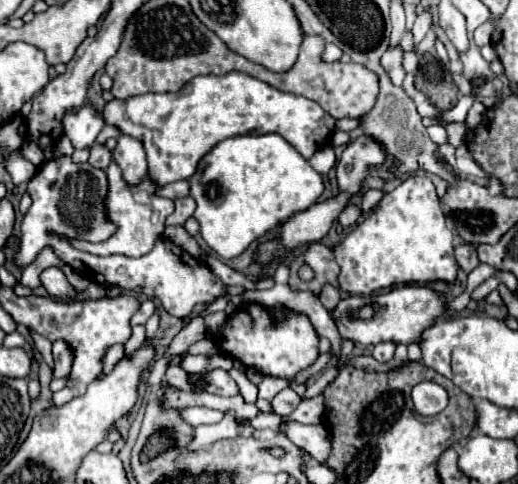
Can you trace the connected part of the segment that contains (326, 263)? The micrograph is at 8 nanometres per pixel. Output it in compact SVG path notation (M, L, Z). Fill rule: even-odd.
M313 242L305 248L303 254L299 254L293 262L291 262L291 276L289 276L289 288L291 290L307 290L315 296L319 296L323 284L331 284L335 288L339 288L339 282L337 282L337 276L339 276L339 264L335 262L335 256L333 252L325 246L325 244L319 244L319 242ZM301 264L309 264L315 272L315 278L309 280L309 282L303 282L299 280L297 276L297 270Z

